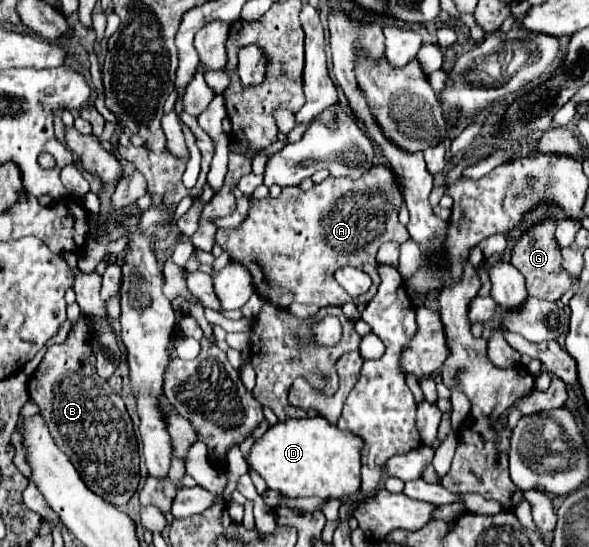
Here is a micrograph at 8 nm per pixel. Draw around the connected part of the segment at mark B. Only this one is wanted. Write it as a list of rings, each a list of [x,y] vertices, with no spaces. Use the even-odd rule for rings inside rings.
[[[81,319],[73,327],[65,343],[51,345],[47,349],[41,365],[29,379],[29,397],[39,405],[41,415],[45,417],[49,431],[53,433],[53,439],[57,441],[57,445],[61,445],[61,449],[65,449],[65,453],[69,453],[69,459],[73,461],[73,465],[77,465],[77,471],[81,473],[85,485],[113,505],[129,503],[139,485],[139,447],[133,423],[125,405],[105,405],[111,397],[111,389],[107,381],[101,379],[95,371],[95,357],[93,351],[89,351],[89,345],[85,345],[85,325],[81,325]]]

